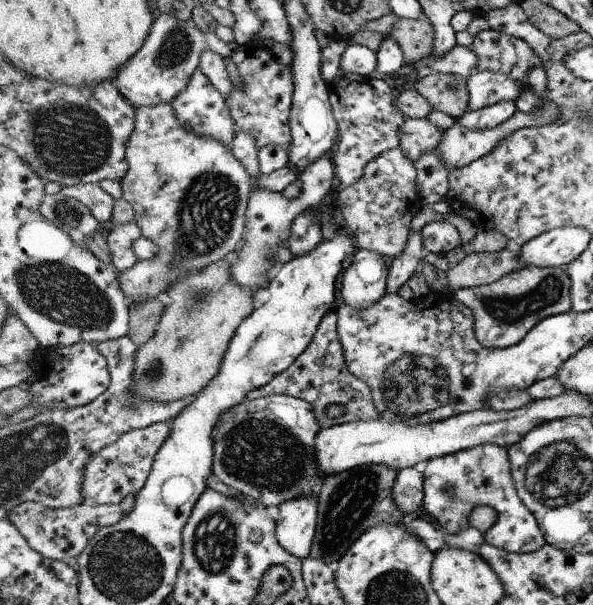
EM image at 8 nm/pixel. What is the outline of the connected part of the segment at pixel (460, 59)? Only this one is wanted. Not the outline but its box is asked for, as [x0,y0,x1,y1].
[411,45,477,80]

